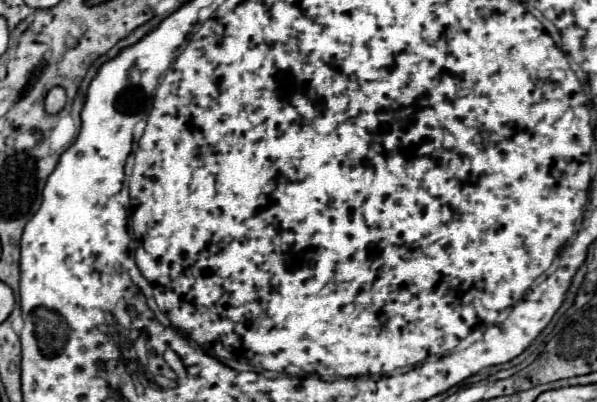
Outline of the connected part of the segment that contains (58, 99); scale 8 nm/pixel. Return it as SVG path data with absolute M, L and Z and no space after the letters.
M56 87L56 89L50 89L48 95L46 95L46 113L50 115L56 115L64 109L66 105L66 93L62 87Z

